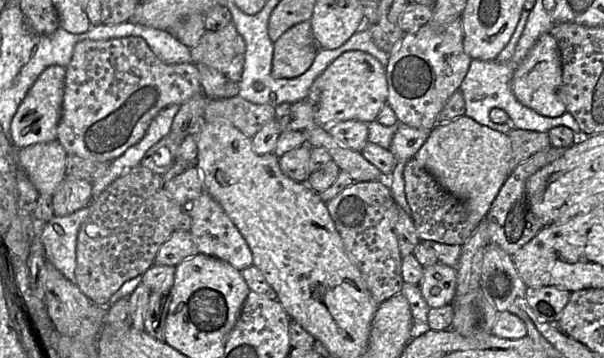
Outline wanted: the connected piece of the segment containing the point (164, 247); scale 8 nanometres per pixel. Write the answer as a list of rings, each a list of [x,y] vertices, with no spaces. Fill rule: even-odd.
[[[175,230],[159,248],[154,265],[177,266],[198,253],[190,232]]]

